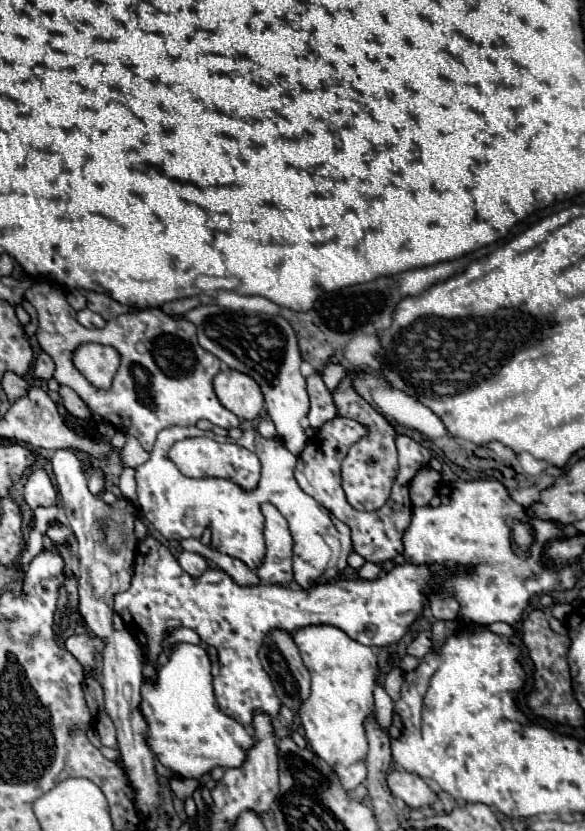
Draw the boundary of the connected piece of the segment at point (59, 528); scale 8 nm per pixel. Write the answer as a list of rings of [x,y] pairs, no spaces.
[[[54,522],[54,524],[48,528],[48,538],[52,538],[54,542],[60,542],[60,544],[64,544],[70,534],[72,534],[72,532],[70,532],[70,528],[68,528],[66,524]]]

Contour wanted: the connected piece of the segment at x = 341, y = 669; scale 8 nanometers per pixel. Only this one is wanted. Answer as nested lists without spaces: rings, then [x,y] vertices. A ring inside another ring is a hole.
[[[304,626],[294,632],[294,642],[312,678],[310,698],[302,702],[298,710],[306,730],[306,740],[314,754],[334,768],[342,786],[346,790],[354,790],[366,778],[368,742],[362,722],[374,710],[372,690],[378,658],[370,646],[354,642],[336,626]]]

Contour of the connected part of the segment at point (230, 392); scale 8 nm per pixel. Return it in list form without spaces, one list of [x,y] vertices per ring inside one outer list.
[[[232,368],[216,374],[214,392],[222,406],[226,406],[238,418],[258,418],[264,408],[264,398],[262,390],[258,390],[258,382],[254,382],[254,378],[248,374]]]

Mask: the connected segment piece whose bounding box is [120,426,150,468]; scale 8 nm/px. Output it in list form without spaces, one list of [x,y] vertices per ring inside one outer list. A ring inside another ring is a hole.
[[[120,426],[120,432],[126,436],[126,446],[120,452],[122,462],[124,462],[124,466],[138,468],[142,462],[146,462],[146,458],[150,458],[150,454],[140,446],[140,442],[132,434],[128,434],[128,430],[124,426]]]

